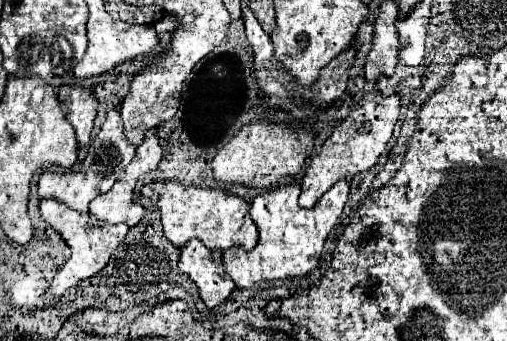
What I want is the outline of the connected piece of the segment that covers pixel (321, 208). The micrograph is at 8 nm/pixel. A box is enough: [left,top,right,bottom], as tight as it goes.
[222,182,348,288]

